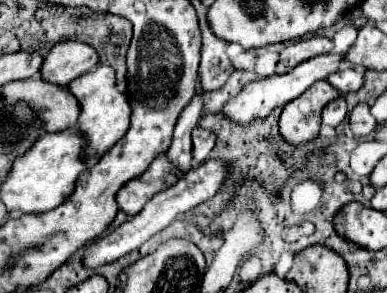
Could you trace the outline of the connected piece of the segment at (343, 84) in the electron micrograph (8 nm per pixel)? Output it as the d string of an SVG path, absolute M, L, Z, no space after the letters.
M342 68L342 72L336 72L334 76L328 76L328 82L338 88L340 92L356 92L364 86L364 74L356 72L354 68Z

